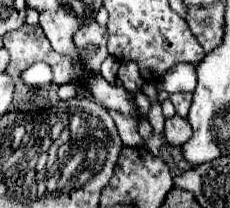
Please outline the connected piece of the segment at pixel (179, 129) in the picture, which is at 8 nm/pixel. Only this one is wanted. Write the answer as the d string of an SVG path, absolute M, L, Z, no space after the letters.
M174 115L170 119L166 119L166 127L164 127L164 137L170 145L184 145L184 141L188 141L192 135L192 127L188 127L188 119Z

